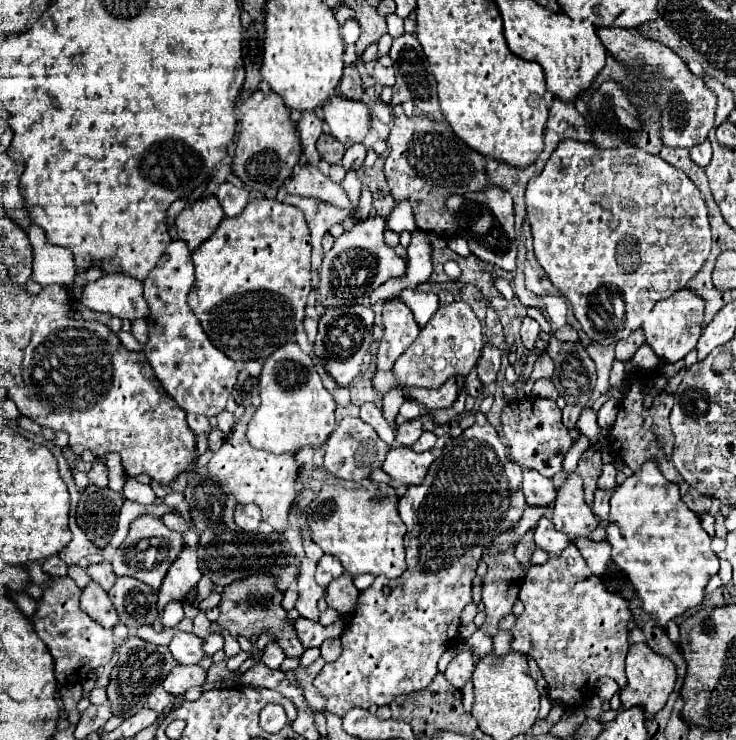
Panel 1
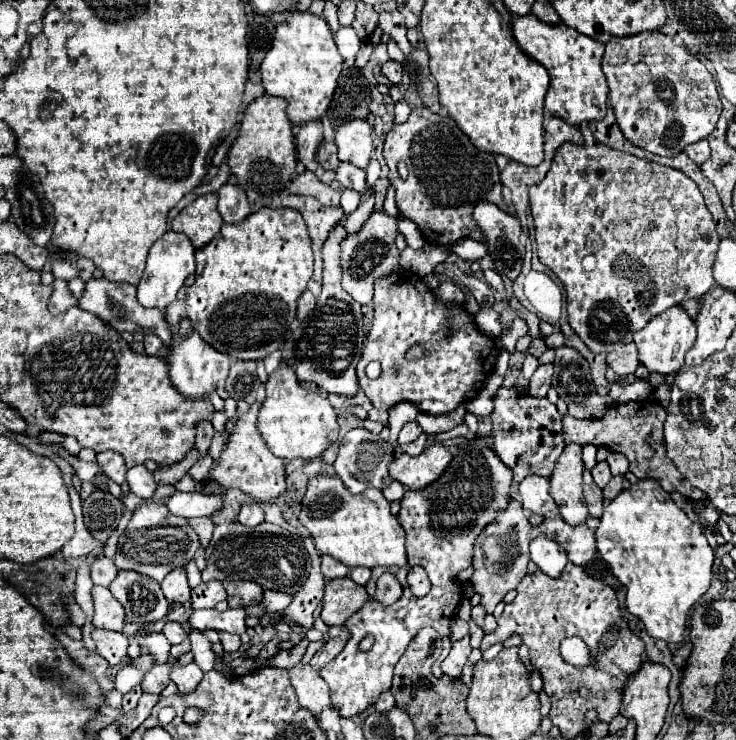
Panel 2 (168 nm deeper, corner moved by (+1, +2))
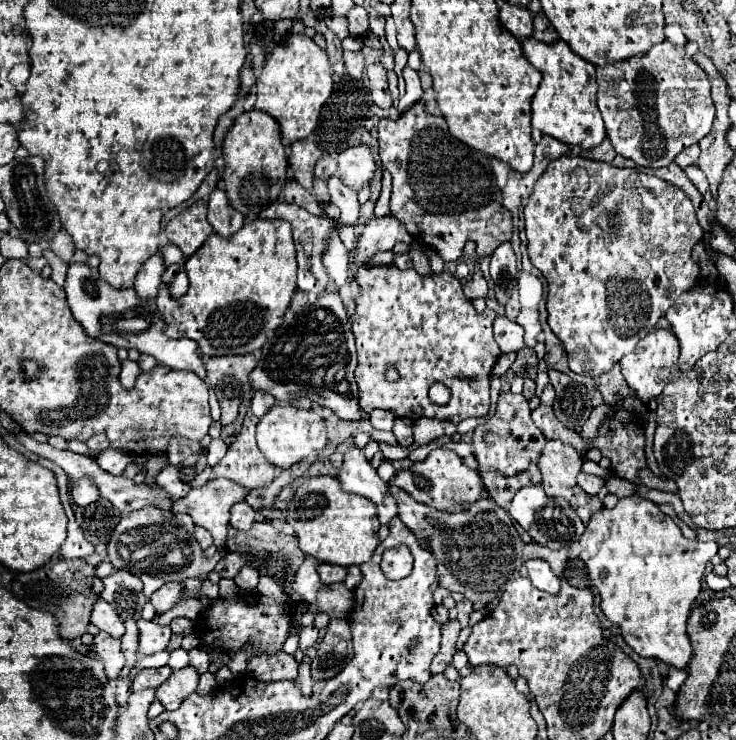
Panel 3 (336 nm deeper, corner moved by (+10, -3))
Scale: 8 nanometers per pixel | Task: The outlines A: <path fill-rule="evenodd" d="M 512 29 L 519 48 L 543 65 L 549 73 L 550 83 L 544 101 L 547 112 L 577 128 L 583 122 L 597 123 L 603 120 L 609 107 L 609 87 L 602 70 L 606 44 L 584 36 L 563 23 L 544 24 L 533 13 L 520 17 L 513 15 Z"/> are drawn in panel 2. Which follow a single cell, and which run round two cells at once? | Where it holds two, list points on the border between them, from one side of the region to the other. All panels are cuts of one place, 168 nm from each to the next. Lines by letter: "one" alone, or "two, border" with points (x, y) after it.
A: one

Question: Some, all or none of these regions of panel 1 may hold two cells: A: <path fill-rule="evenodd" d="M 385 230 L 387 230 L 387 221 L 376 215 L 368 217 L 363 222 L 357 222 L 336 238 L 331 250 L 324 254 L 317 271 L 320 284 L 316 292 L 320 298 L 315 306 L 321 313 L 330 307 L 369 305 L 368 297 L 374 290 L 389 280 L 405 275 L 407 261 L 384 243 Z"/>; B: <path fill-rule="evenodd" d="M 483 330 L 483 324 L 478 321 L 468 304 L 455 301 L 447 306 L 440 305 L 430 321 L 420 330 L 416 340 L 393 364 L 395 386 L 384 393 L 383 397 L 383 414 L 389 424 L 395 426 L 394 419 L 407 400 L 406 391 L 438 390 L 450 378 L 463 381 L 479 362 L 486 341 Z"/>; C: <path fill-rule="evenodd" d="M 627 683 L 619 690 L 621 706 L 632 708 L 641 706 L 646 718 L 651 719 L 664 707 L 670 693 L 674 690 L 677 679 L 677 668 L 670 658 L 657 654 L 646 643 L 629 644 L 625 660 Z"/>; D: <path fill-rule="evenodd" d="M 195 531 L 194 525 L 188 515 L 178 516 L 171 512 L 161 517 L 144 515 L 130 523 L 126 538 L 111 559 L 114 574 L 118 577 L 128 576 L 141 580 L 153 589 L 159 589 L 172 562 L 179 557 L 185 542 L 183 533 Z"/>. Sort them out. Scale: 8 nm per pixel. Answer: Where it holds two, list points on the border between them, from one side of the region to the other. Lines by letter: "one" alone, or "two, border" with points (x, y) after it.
A: one
B: one
C: one
D: two, border (160, 517), (159, 519), (170, 529), (182, 533)

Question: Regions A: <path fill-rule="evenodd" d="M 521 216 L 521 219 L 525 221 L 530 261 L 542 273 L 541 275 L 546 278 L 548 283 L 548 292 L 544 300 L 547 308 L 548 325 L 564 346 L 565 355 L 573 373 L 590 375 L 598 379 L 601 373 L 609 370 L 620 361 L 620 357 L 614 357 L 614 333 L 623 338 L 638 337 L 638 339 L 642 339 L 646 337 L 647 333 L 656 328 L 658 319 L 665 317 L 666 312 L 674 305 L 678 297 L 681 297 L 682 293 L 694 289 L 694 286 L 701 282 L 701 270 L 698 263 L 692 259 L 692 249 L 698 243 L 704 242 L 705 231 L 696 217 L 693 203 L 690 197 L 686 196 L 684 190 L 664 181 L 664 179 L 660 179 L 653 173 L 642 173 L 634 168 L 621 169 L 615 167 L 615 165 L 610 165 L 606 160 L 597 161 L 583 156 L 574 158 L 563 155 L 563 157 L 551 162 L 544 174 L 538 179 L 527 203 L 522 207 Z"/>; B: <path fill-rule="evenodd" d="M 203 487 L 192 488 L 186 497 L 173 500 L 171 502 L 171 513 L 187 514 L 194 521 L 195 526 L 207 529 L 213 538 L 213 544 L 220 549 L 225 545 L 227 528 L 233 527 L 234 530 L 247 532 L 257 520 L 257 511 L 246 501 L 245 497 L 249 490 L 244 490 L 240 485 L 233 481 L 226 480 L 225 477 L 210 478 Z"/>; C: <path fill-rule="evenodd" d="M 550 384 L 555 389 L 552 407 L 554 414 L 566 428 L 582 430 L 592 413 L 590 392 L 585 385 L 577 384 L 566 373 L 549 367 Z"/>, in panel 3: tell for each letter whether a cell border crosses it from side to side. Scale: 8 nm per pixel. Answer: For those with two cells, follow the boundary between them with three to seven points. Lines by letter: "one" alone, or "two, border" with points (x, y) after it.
A: one
B: two, border (243, 501), (236, 502), (229, 509), (229, 525)
C: one

